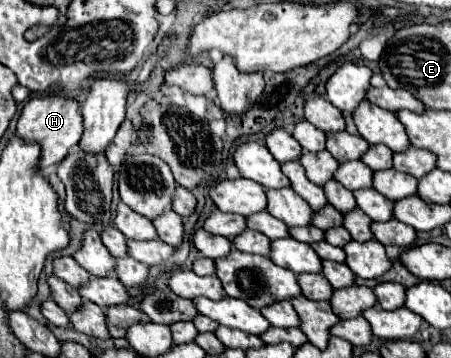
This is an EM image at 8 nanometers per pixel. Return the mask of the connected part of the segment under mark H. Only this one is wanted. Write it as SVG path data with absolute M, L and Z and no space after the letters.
M34 96L24 104L24 110L18 118L16 136L24 142L36 142L42 148L38 168L46 168L52 164L58 164L66 158L68 150L80 142L82 136L82 114L80 104L72 98L62 96Z

